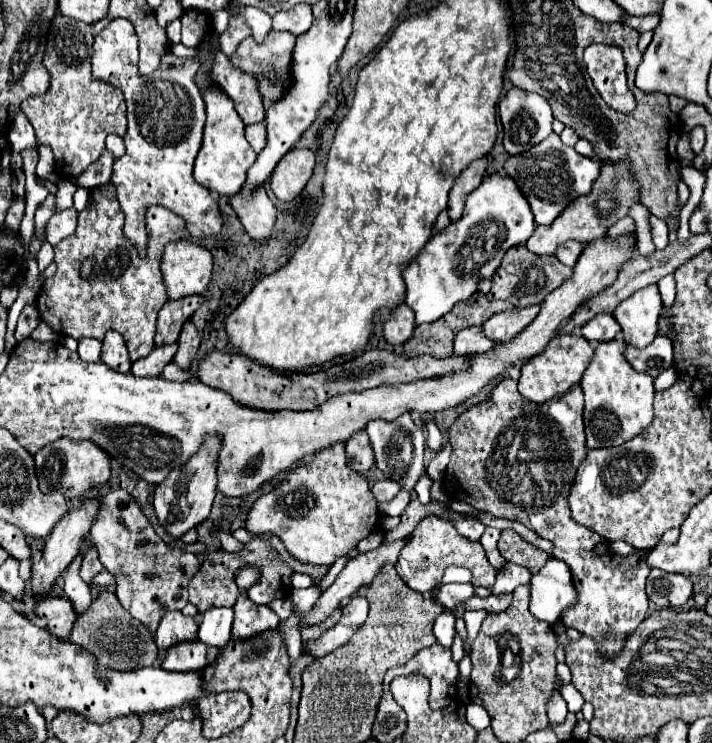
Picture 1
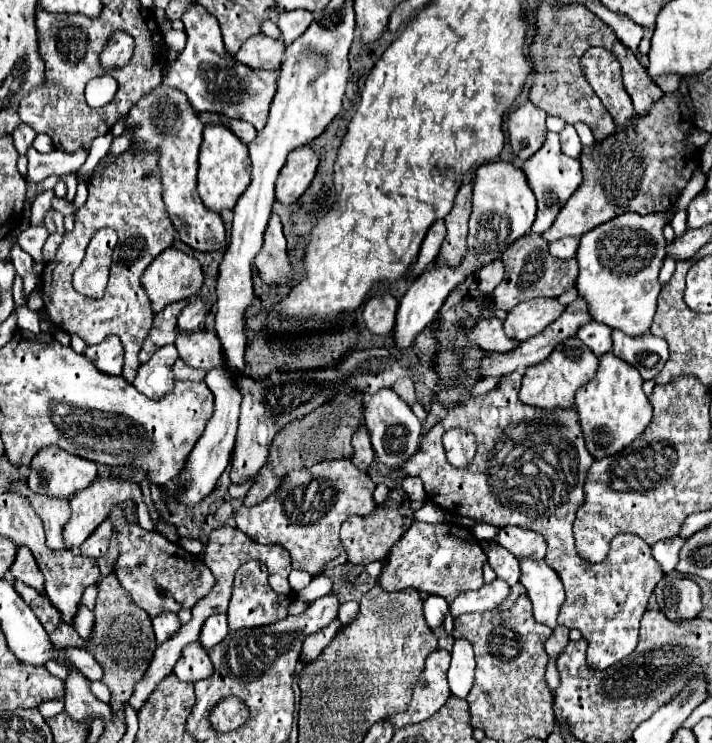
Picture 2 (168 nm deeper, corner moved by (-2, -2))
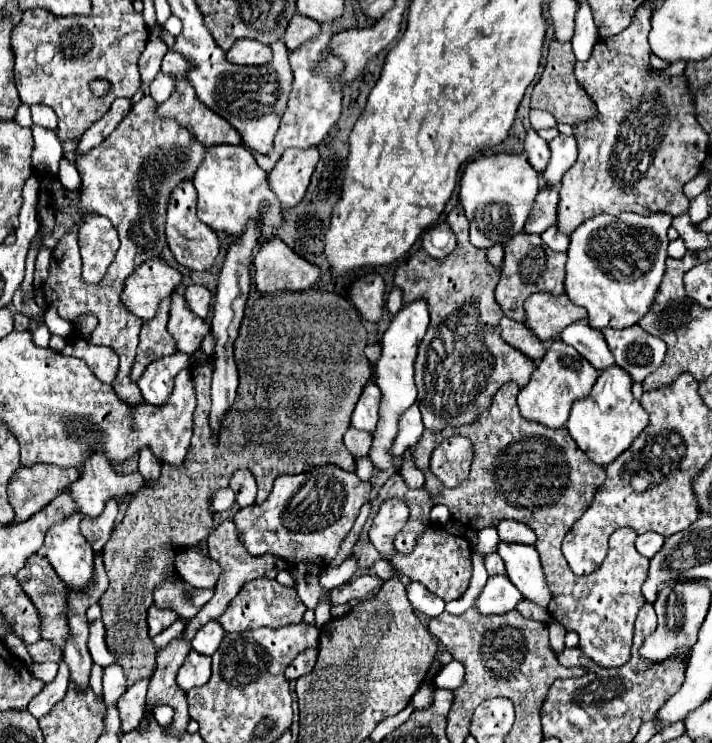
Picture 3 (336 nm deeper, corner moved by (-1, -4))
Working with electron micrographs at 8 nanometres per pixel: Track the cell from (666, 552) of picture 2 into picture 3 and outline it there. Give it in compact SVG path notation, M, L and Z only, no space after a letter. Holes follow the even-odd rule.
M644 532L636 538L636 550L646 556L646 558L652 558L664 544L664 538L656 532Z

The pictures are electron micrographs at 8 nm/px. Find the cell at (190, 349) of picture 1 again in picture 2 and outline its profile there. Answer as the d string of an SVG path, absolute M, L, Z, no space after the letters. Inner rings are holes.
M197 298L185 306L185 310L179 314L179 330L183 334L193 334L199 332L205 322L205 304Z

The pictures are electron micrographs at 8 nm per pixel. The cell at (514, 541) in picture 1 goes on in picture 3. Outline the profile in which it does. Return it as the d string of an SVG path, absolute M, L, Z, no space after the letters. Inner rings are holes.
M502 520L502 522L498 522L496 528L498 528L500 540L508 540L508 542L516 542L516 544L534 544L536 542L536 534L532 532L532 528L528 528L522 522Z

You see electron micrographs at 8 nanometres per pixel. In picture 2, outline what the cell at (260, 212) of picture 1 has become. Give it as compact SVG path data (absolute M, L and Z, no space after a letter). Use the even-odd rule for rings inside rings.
M275 212L269 218L267 230L265 230L265 242L259 254L255 256L255 266L259 270L259 276L267 284L285 284L293 276L293 268L289 266L289 260L287 260L283 224Z

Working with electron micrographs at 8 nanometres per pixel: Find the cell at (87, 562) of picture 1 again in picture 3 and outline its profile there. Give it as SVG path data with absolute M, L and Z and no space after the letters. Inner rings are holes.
M108 500L100 516L96 516L96 518L84 516L84 518L82 518L82 522L80 522L80 532L82 532L82 536L92 544L94 552L102 552L104 544L110 540L116 514L118 514L118 504L116 504L116 500Z

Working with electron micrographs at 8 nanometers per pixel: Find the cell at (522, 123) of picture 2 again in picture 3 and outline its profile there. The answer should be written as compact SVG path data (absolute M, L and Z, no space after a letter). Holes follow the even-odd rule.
M530 130L528 136L526 136L526 144L524 144L524 150L526 150L526 156L530 160L530 164L542 174L548 166L548 160L550 160L550 148L548 148L548 142L544 138L540 138L536 134L536 130Z

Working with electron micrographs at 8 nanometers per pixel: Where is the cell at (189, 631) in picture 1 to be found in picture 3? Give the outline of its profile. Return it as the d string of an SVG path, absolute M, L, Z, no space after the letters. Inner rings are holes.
M156 606L148 608L148 634L156 636L162 630L166 630L172 622L176 622L176 612L174 610L162 610Z

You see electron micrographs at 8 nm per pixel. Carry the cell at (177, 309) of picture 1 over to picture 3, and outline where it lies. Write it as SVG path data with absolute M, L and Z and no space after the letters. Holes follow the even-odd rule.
M164 298L158 304L156 316L142 324L138 354L136 354L132 372L130 372L130 380L132 382L138 382L138 378L142 376L142 372L146 370L148 364L152 364L154 360L164 358L164 356L172 356L178 350L174 338L166 330L168 308L170 308L170 298Z

